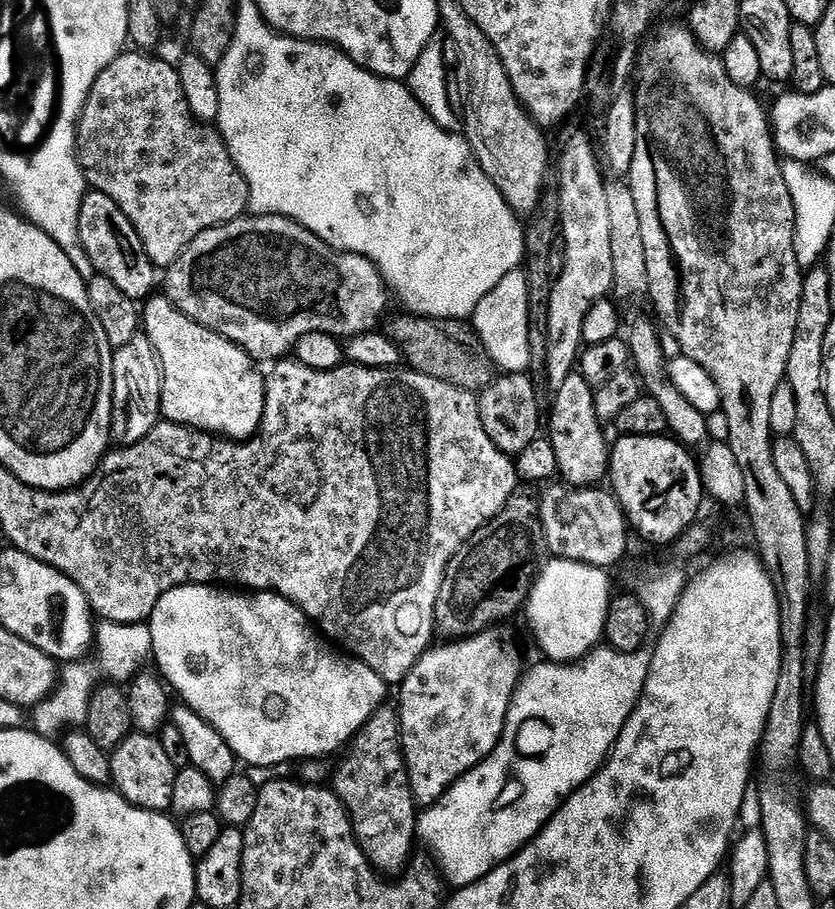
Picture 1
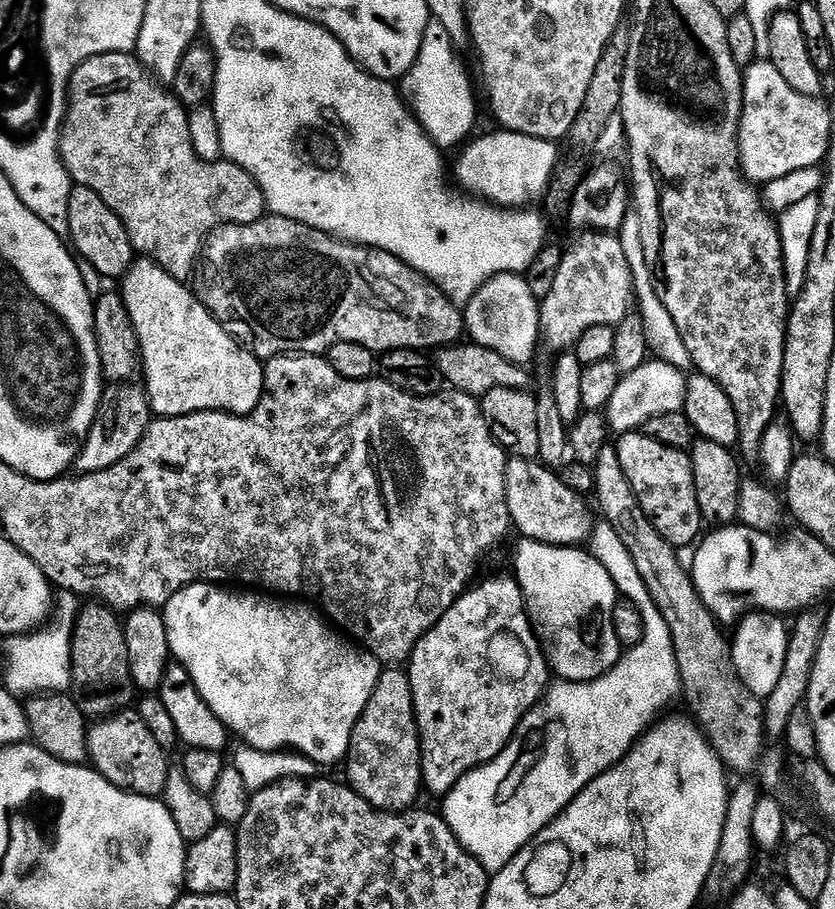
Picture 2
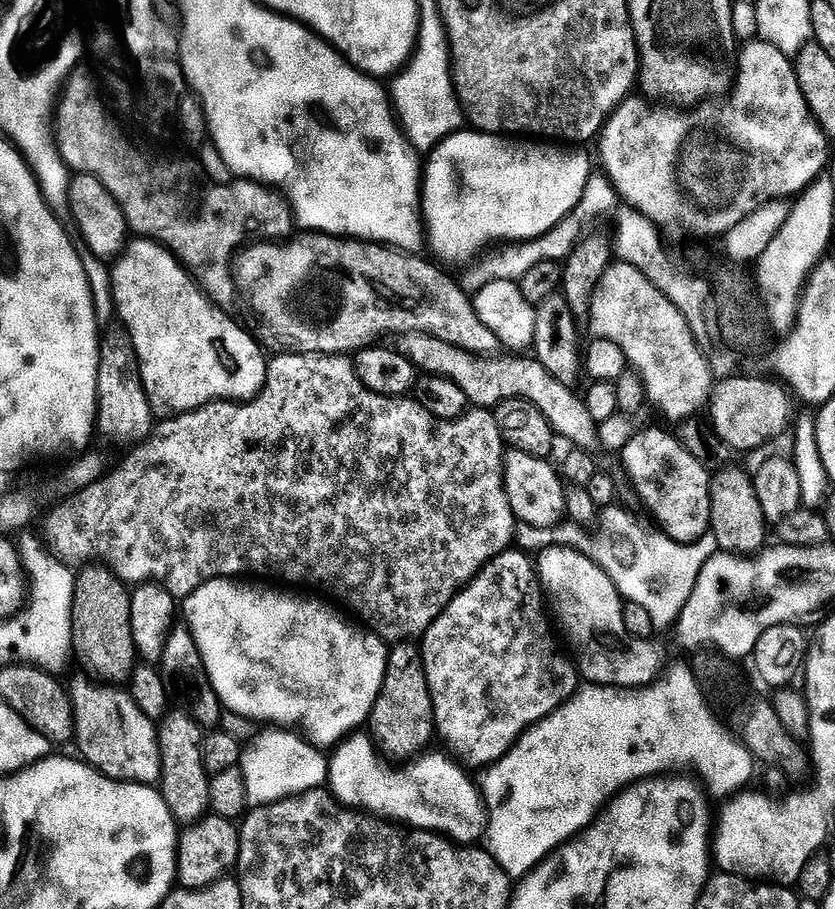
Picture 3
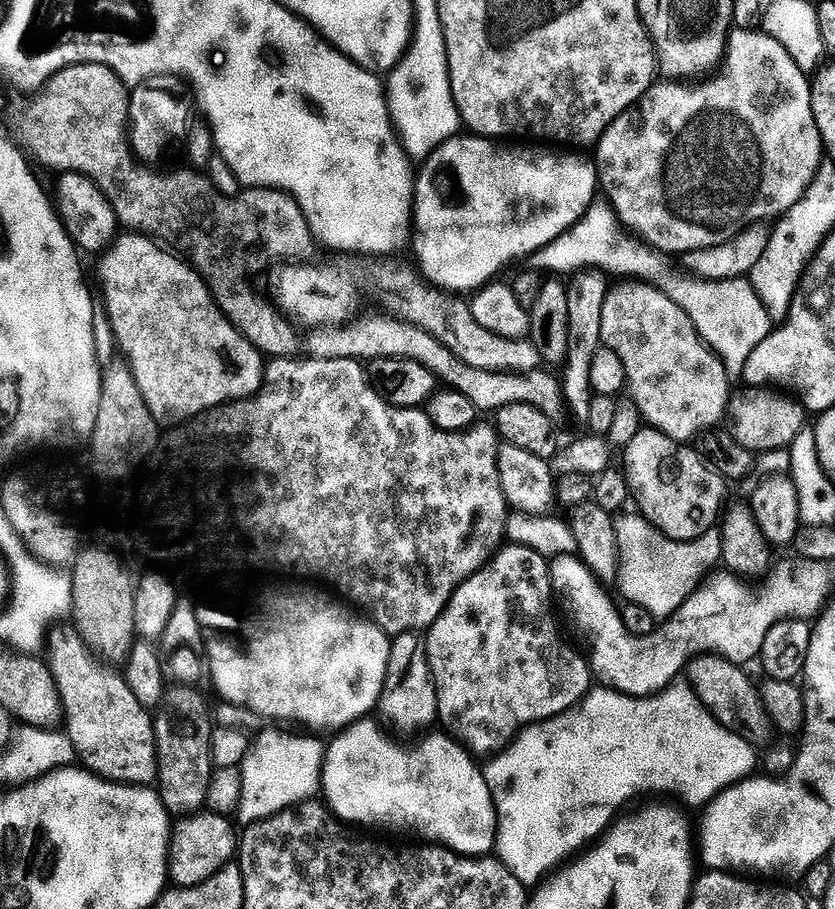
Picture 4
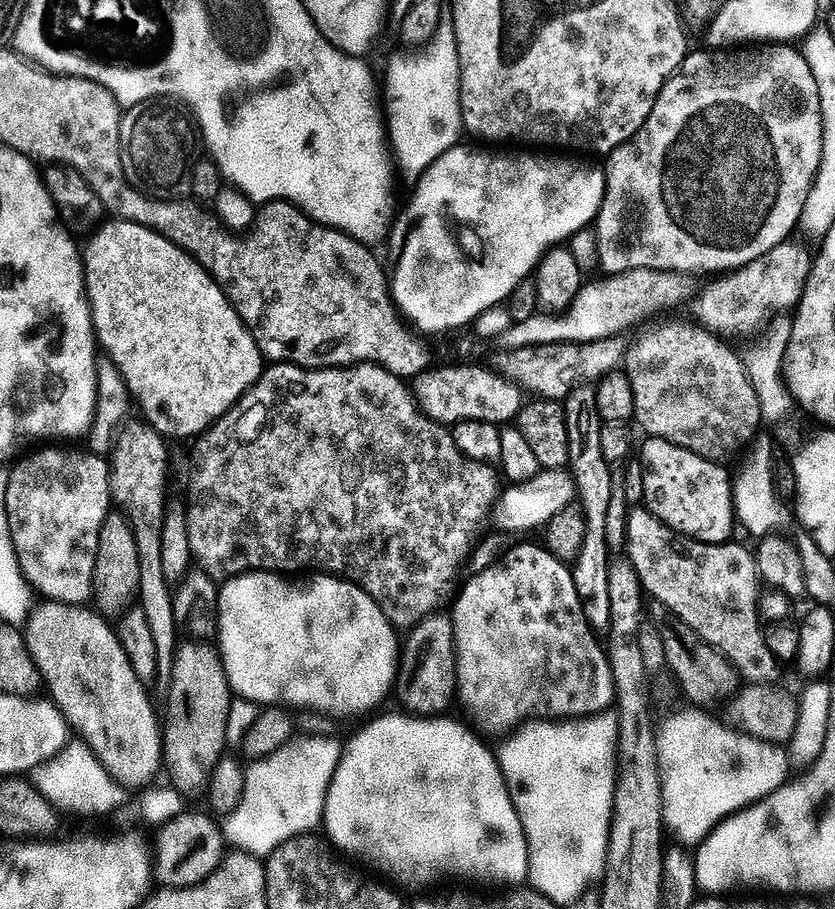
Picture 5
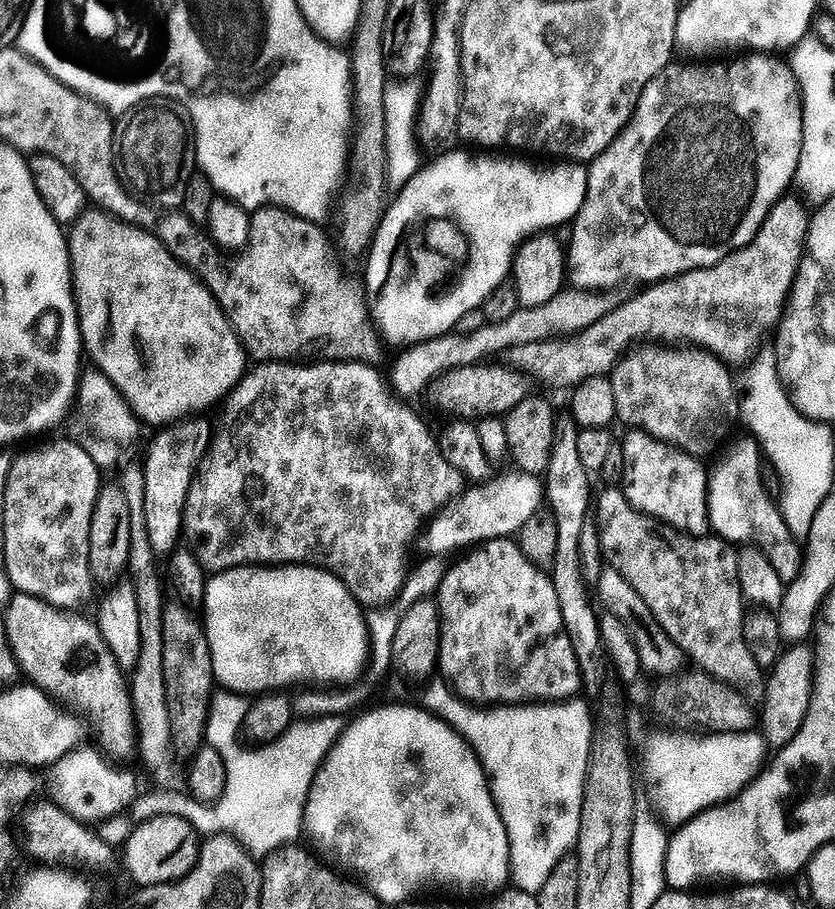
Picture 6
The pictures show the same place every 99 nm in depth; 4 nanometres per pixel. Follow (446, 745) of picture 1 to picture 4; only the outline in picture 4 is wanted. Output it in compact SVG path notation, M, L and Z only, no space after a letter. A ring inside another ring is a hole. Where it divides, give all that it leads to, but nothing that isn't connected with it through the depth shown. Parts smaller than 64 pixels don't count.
M519 546L501 547L480 571L460 586L460 589L452 595L452 601L444 608L444 613L433 622L431 628L427 629L428 665L432 668L432 677L436 682L438 710L440 711L439 723L441 725L444 723L449 728L445 729L459 743L463 744L469 753L475 754L477 757L484 756L483 758L488 758L493 754L499 754L508 748L525 728L568 712L564 706L564 696L568 696L568 688L564 688L564 676L568 676L568 672L572 672L572 660L564 660L564 656L568 656L568 652L564 652L564 648L560 648L560 644L552 644L552 622L558 616L552 610L554 587L549 565L549 561L545 559L545 556L530 548Z

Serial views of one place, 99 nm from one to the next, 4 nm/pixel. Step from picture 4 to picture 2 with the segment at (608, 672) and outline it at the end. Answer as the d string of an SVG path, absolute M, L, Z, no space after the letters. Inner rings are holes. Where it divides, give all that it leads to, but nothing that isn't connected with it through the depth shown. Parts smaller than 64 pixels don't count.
M521 539L519 543L520 544L516 550L516 572L514 571L515 579L520 581L520 588L523 590L525 605L529 611L529 615L537 622L537 625L548 626L550 642L556 642L556 646L558 646L558 642L560 642L560 640L558 640L558 638L560 638L560 634L562 634L562 638L566 638L566 634L568 634L568 622L574 622L574 618L584 618L584 616L588 618L588 614L592 614L592 612L596 612L596 610L600 610L600 608L614 608L616 605L618 591L610 574L608 574L606 568L604 568L597 559L593 558L593 556L586 553L583 549L571 545L540 543L537 540Z

